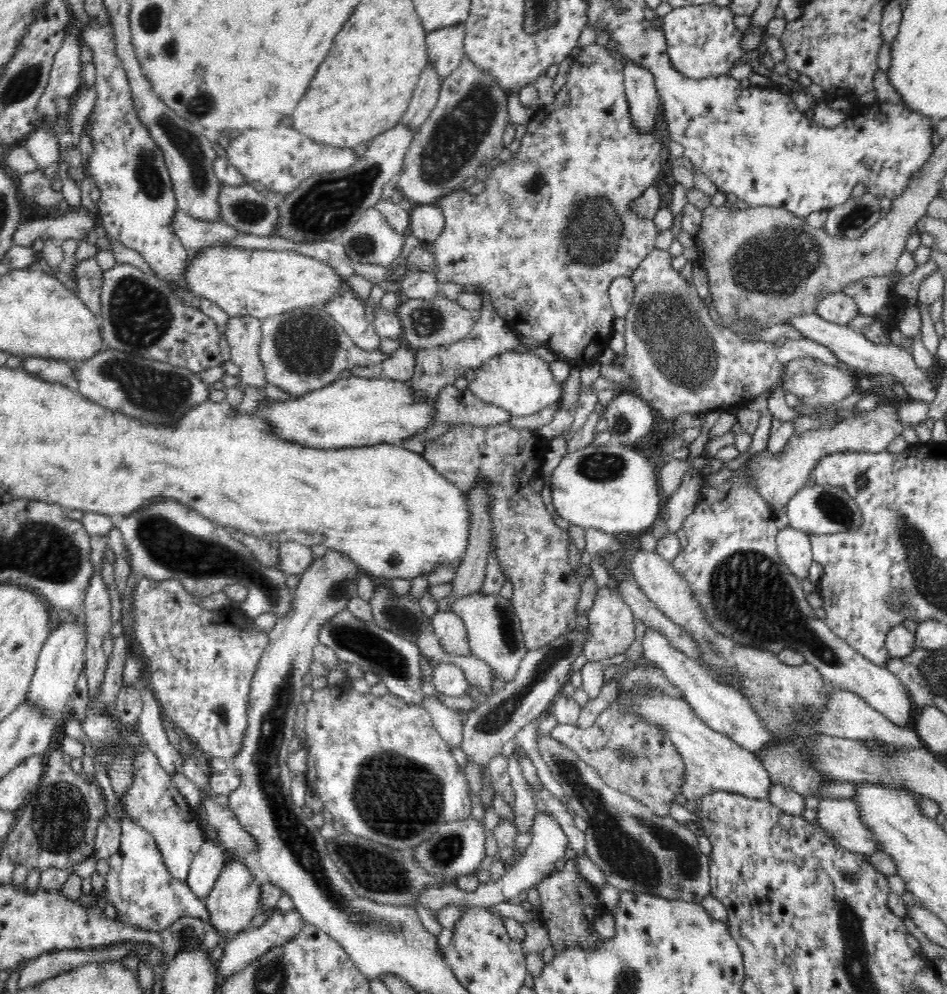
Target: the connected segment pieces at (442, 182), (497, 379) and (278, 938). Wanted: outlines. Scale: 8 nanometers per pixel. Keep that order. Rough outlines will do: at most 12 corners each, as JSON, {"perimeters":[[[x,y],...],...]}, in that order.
{"perimeters":[[[462,55],[406,151],[415,205],[461,190],[500,150],[506,91]],[[504,351],[467,388],[530,416],[561,401],[548,362]],[[296,911],[273,912],[226,939],[220,978],[300,934]]]}

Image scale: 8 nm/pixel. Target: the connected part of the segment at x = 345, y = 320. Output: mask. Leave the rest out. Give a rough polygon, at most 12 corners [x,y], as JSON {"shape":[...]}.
{"shape":[[350,290],[324,308],[354,344],[378,348],[381,338],[366,321],[364,302]]}

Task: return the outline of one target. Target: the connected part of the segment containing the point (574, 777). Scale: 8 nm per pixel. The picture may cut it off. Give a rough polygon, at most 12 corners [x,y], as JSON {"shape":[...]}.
{"shape":[[568,745],[538,752],[614,891],[701,902],[699,835],[614,790]]}

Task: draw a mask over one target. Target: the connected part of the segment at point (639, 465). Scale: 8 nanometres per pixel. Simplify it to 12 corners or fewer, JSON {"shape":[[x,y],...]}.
{"shape":[[612,440],[564,454],[558,515],[639,536],[663,516],[658,455]]}

